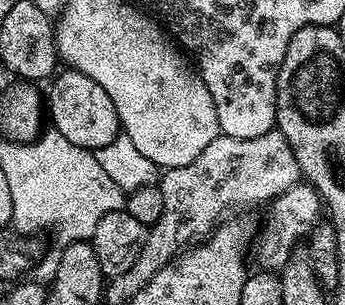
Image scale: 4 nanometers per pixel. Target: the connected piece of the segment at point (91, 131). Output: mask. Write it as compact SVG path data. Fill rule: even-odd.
M63 70L50 81L49 87L49 120L62 137L76 146L94 150L109 146L113 138L121 135L119 116L115 112L113 102L109 94L105 94L105 90L101 90L101 86L93 82L93 78L85 78L85 74L74 70Z

